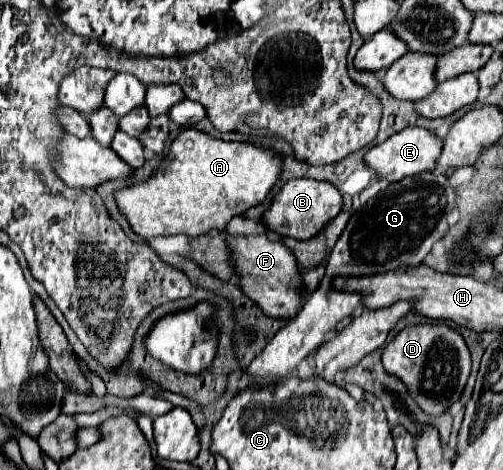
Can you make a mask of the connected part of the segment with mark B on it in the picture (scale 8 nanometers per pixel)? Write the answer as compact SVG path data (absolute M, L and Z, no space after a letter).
M291 179L273 199L269 211L265 211L263 223L267 225L267 229L279 235L287 235L295 239L311 239L323 229L325 223L337 217L341 209L343 209L343 197L339 189L333 187L333 183L321 183L313 179Z

